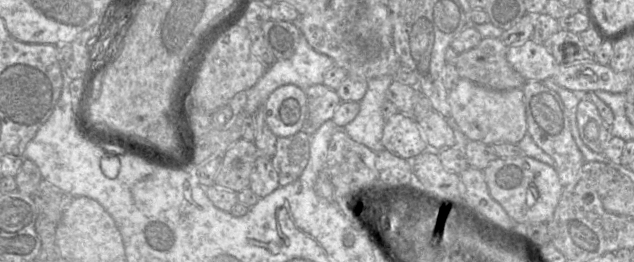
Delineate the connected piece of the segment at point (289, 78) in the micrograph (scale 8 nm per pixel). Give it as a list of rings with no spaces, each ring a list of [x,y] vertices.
[[[300,31],[299,42],[293,55],[287,59],[276,60],[267,67],[260,79],[246,90],[247,101],[244,111],[249,115],[253,115],[265,103],[269,95],[282,85],[293,84],[305,91],[312,85],[323,84],[324,74],[334,64],[332,58],[314,50]]]

